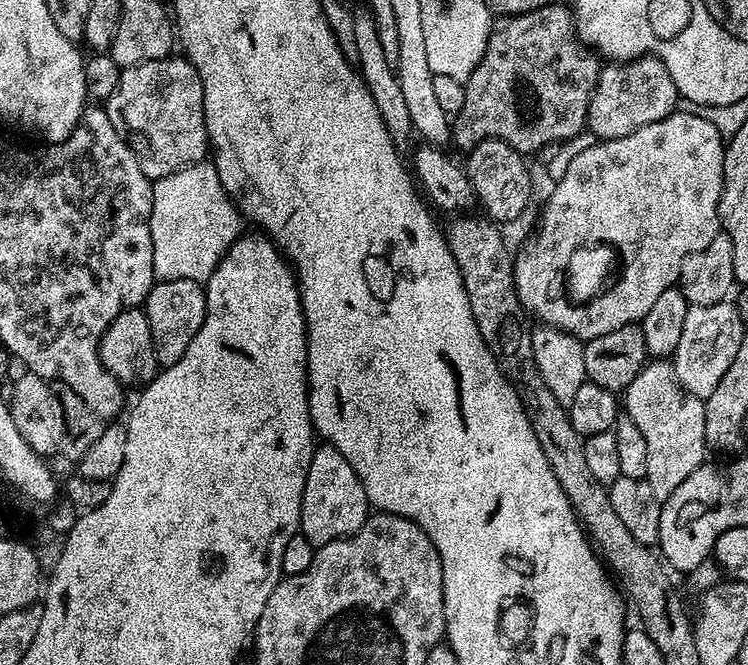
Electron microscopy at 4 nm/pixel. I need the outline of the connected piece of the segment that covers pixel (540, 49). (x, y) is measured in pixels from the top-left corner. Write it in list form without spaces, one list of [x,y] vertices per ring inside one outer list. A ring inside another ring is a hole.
[[[554,2],[517,16],[500,16],[493,23],[486,50],[474,74],[464,81],[466,102],[462,102],[462,110],[451,121],[451,143],[468,150],[484,140],[501,140],[515,152],[536,154],[542,148],[560,146],[563,140],[574,139],[580,131],[585,131],[590,98],[600,77],[601,67],[601,57],[580,43],[576,35],[574,12],[569,5],[567,8],[560,2]],[[488,112],[500,112],[504,120],[492,124],[492,116]]]

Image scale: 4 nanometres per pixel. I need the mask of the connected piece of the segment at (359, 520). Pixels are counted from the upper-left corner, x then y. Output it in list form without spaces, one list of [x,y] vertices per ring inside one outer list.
[[[320,446],[310,458],[310,470],[306,474],[306,486],[300,507],[300,530],[313,546],[329,544],[347,536],[353,536],[368,521],[370,505],[366,490],[354,474],[354,466],[338,454],[338,450]]]

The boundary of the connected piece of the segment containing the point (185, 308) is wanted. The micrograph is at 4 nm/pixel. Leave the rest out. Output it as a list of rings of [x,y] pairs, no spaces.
[[[178,278],[153,283],[143,302],[144,313],[150,322],[150,334],[154,342],[154,354],[161,369],[174,366],[186,354],[186,346],[194,342],[194,334],[202,330],[206,318],[205,285],[199,280]]]

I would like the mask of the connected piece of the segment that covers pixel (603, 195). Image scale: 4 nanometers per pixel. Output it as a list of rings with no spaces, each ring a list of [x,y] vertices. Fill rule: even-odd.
[[[677,110],[658,122],[650,122],[650,126],[634,130],[634,134],[592,142],[589,148],[582,149],[565,166],[560,181],[553,186],[536,233],[525,242],[520,253],[515,253],[512,273],[525,313],[529,317],[537,316],[541,325],[577,336],[581,342],[610,334],[610,330],[618,330],[618,326],[639,324],[662,290],[673,287],[679,281],[685,258],[698,254],[698,250],[706,250],[706,246],[721,235],[720,195],[724,185],[725,147],[725,137],[717,125],[715,128],[704,116]],[[596,240],[616,240],[616,244],[624,248],[624,256],[628,256],[624,284],[620,284],[612,296],[596,300],[592,308],[568,308],[568,304],[564,304],[564,296],[560,296],[564,289],[560,276],[572,255],[579,248],[584,248],[586,242]]]

